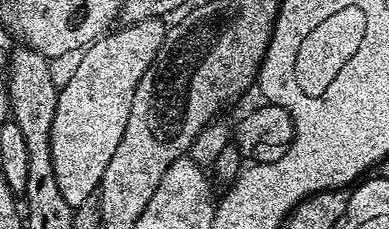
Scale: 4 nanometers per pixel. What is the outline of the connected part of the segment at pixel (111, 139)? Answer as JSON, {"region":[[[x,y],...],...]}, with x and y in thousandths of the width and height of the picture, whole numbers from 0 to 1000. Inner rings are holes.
{"region":[[[406,74],[365,83],[342,109],[311,105],[265,162],[247,166],[203,236],[206,271],[198,275],[195,306],[147,402],[139,537],[129,555],[139,782],[149,782],[149,834],[159,834],[159,869],[170,869],[170,886],[190,904],[208,895],[239,873],[242,847],[254,830],[262,747],[272,747],[283,694],[293,694],[303,624],[314,624],[314,581],[324,572],[324,528],[334,520],[334,459],[344,450],[344,397],[370,314],[396,275],[429,144],[432,109]]]}

